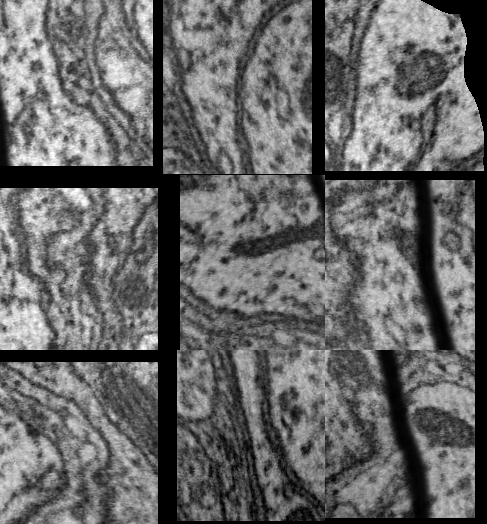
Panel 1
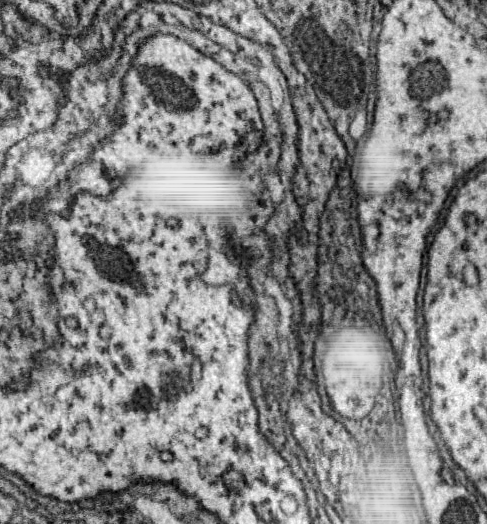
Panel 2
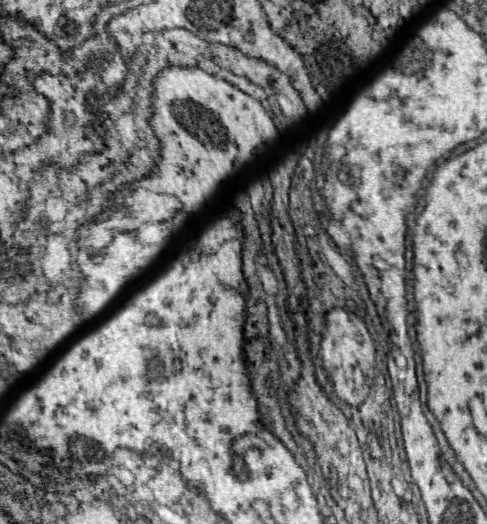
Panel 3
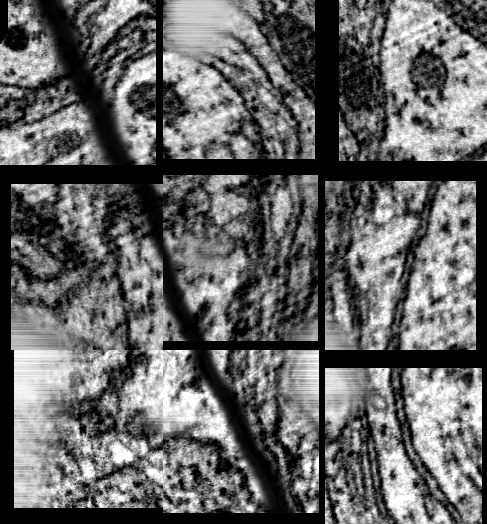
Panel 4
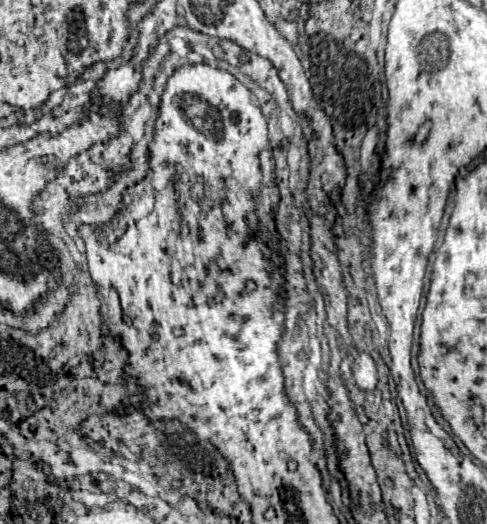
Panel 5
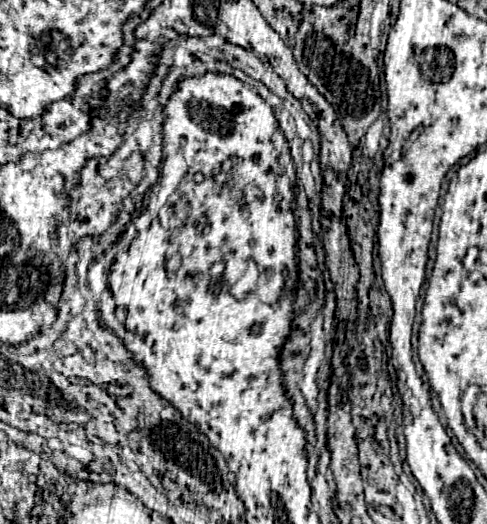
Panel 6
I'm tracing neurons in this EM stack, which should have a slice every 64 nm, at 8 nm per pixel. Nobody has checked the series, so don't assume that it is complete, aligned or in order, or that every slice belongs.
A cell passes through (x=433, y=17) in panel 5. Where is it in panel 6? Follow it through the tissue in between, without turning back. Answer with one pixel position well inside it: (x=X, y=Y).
(x=446, y=74)

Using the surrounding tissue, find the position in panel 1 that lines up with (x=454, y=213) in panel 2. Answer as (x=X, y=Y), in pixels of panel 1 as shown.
(x=262, y=41)

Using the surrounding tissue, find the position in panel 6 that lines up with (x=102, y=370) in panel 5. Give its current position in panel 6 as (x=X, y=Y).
(x=93, y=375)

